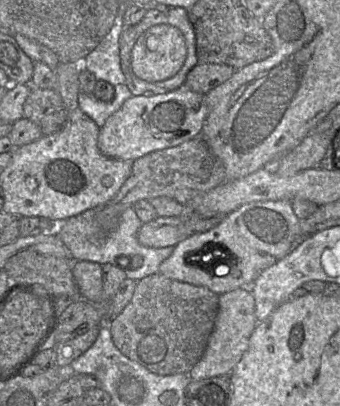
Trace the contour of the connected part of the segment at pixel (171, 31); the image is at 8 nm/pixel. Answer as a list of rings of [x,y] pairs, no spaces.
[[[159,24],[137,39],[131,53],[131,67],[141,80],[156,83],[175,76],[187,57],[182,32],[175,26]]]

